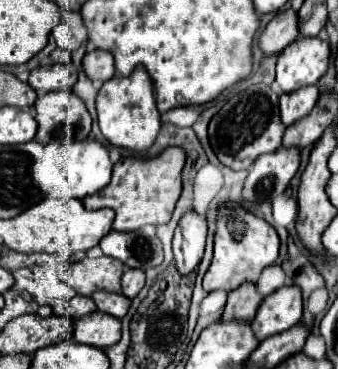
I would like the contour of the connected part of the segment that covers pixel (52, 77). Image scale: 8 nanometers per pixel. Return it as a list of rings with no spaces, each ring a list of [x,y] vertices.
[[[63,64],[39,66],[29,74],[29,86],[35,92],[53,92],[53,90],[71,90],[77,82],[77,72]]]

